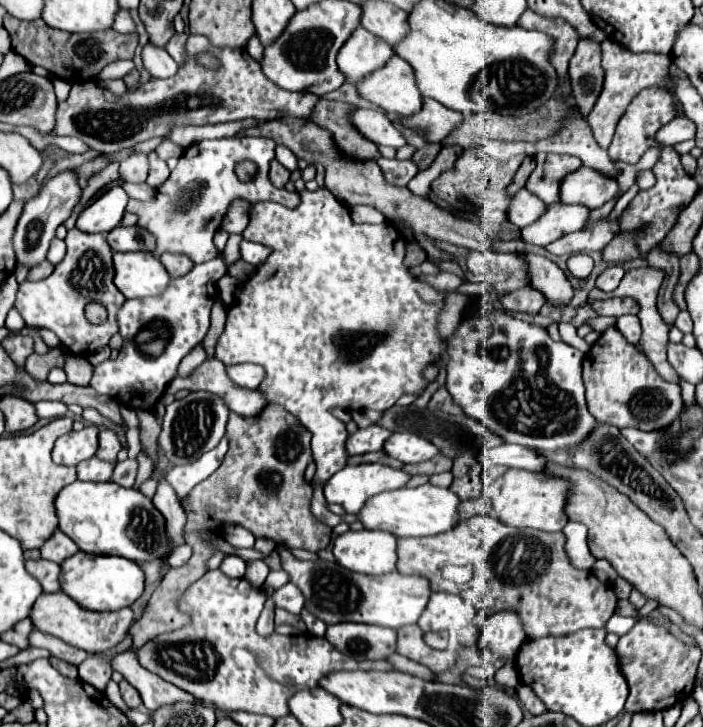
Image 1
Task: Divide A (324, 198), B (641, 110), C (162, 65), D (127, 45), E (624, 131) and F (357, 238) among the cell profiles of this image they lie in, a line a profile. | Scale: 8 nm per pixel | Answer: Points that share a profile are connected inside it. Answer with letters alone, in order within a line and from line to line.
A F
B E
C
D

